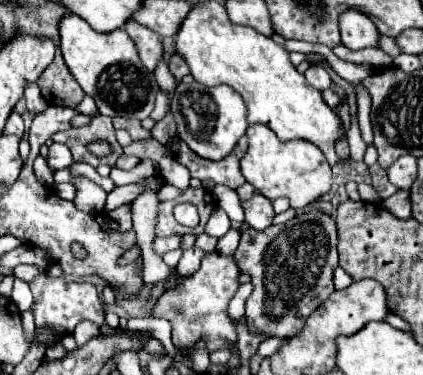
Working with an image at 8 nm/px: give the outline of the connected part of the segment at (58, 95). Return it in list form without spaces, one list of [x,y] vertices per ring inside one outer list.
[[[60,52],[56,54],[54,62],[38,78],[38,86],[46,102],[54,106],[76,108],[84,98],[80,84],[74,80],[74,76],[70,76]]]

